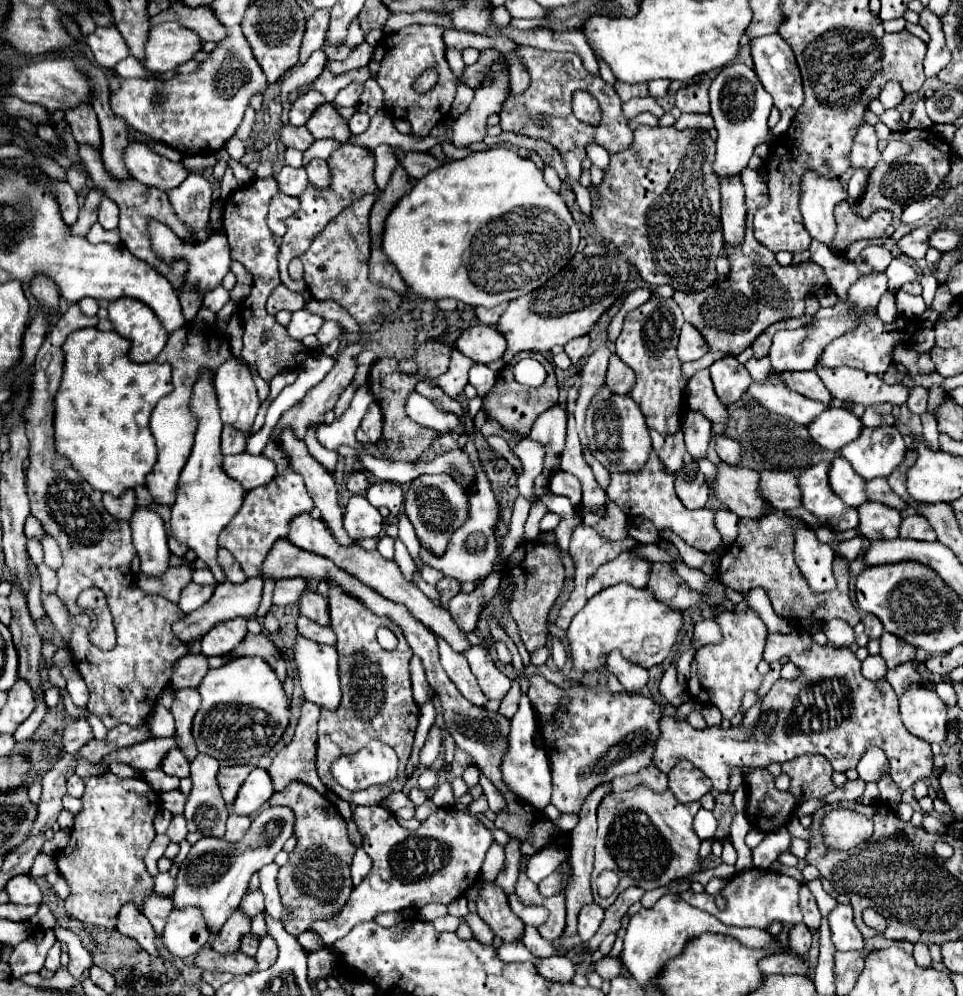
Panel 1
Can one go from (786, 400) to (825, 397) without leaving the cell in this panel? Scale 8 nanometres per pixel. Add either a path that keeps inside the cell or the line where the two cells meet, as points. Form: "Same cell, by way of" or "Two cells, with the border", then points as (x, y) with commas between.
Two cells, with the border (781, 382), (784, 382), (785, 386), (789, 387), (789, 390), (797, 391), (800, 395), (804, 395), (804, 397), (814, 401), (819, 401), (827, 406)

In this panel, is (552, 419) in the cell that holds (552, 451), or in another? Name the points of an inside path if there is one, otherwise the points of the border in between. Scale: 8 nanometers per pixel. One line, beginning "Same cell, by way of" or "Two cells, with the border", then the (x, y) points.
Same cell, by way of (555, 435)

